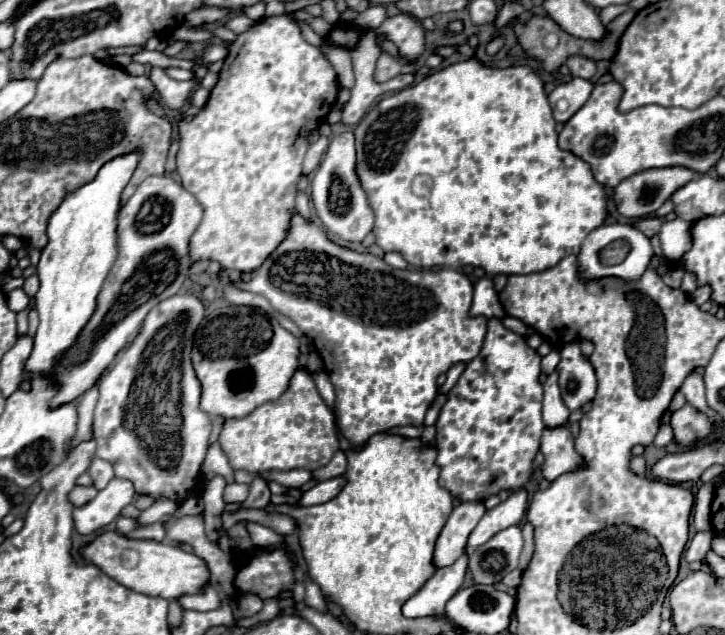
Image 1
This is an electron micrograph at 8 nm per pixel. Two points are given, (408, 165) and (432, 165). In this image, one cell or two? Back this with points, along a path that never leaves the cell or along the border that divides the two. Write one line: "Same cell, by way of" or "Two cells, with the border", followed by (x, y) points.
Same cell, by way of (420, 167)

